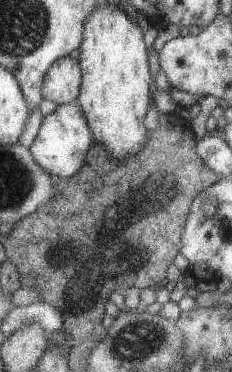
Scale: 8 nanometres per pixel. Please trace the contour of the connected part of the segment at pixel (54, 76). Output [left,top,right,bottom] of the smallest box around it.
[42,56,82,105]

